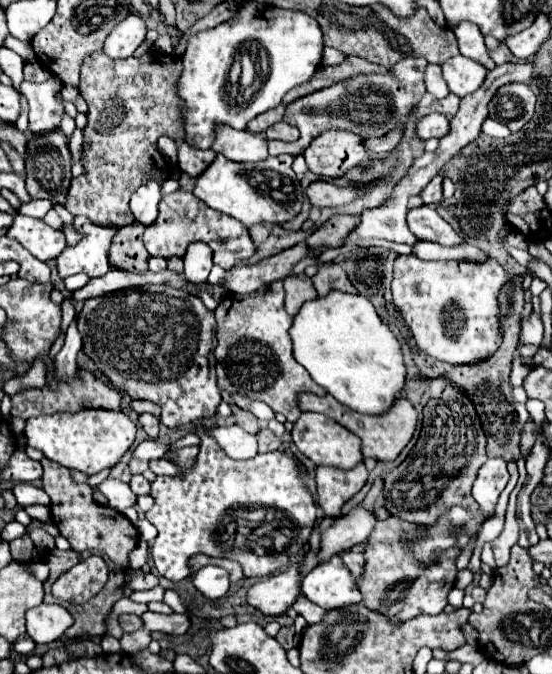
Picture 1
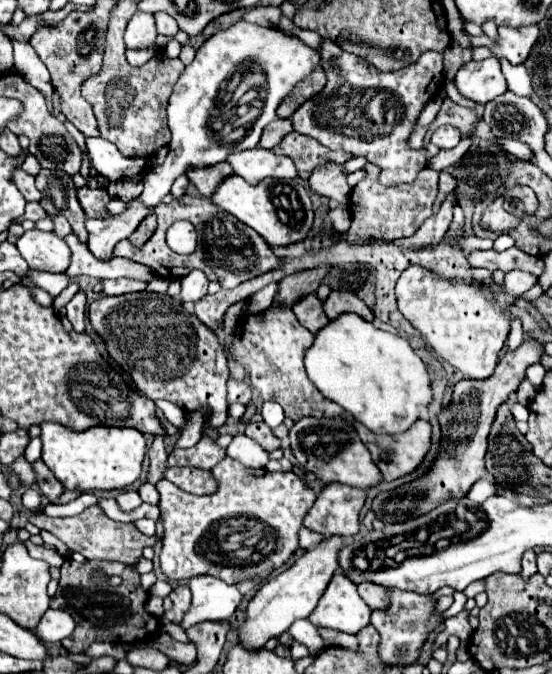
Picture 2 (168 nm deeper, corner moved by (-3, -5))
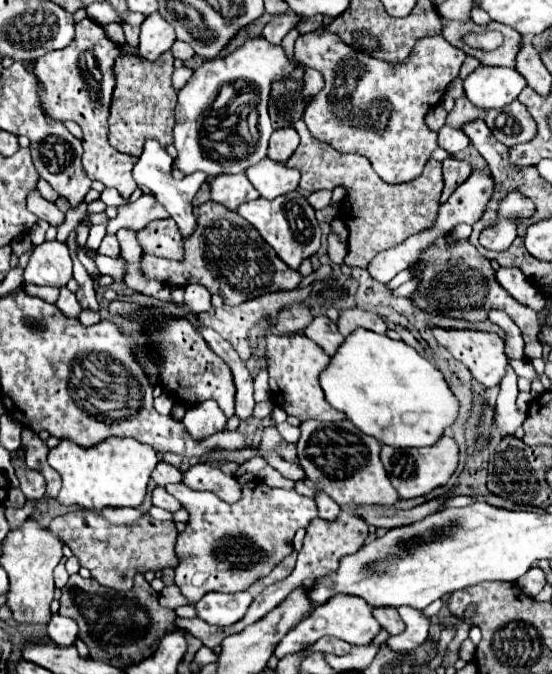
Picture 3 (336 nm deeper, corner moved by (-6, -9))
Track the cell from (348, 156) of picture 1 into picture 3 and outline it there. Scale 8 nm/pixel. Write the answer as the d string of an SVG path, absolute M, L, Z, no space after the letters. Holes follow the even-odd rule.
M329 190L313 192L313 194L307 198L307 202L309 202L315 210L321 210L321 208L325 208L325 206L331 202L331 192L329 192Z

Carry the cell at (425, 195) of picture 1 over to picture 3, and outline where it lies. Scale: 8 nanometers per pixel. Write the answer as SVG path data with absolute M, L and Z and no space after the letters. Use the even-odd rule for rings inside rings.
M447 158L443 162L443 178L445 178L445 188L441 194L441 202L447 202L447 198L457 190L457 186L461 186L469 176L471 176L471 166L463 160L457 158Z

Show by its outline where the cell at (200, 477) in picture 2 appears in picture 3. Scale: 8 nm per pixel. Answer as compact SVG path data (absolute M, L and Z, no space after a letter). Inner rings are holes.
M197 464L191 466L185 474L183 474L183 482L187 486L191 486L193 490L209 490L213 494L217 494L221 500L233 504L241 498L241 490L239 490L239 482L233 476L223 474L217 466L213 464Z

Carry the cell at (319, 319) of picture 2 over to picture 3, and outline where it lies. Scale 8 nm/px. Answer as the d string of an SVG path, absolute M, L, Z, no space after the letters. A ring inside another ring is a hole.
M317 316L307 328L305 336L311 338L315 344L319 344L329 356L335 356L335 350L343 344L345 336L339 334L337 324L331 322L327 316Z

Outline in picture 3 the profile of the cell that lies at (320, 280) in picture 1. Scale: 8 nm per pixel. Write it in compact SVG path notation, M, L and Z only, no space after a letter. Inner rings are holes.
M361 308L343 310L337 326L339 326L339 332L341 332L343 336L355 332L355 328L373 330L373 332L377 332L377 334L385 334L385 332L389 330L381 316L377 316L377 314L373 314L373 312L367 312L367 310L361 310Z

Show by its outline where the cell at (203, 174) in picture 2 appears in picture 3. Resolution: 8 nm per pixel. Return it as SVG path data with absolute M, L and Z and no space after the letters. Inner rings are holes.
M221 174L211 182L211 200L237 210L243 202L259 198L259 192L251 186L245 174Z

